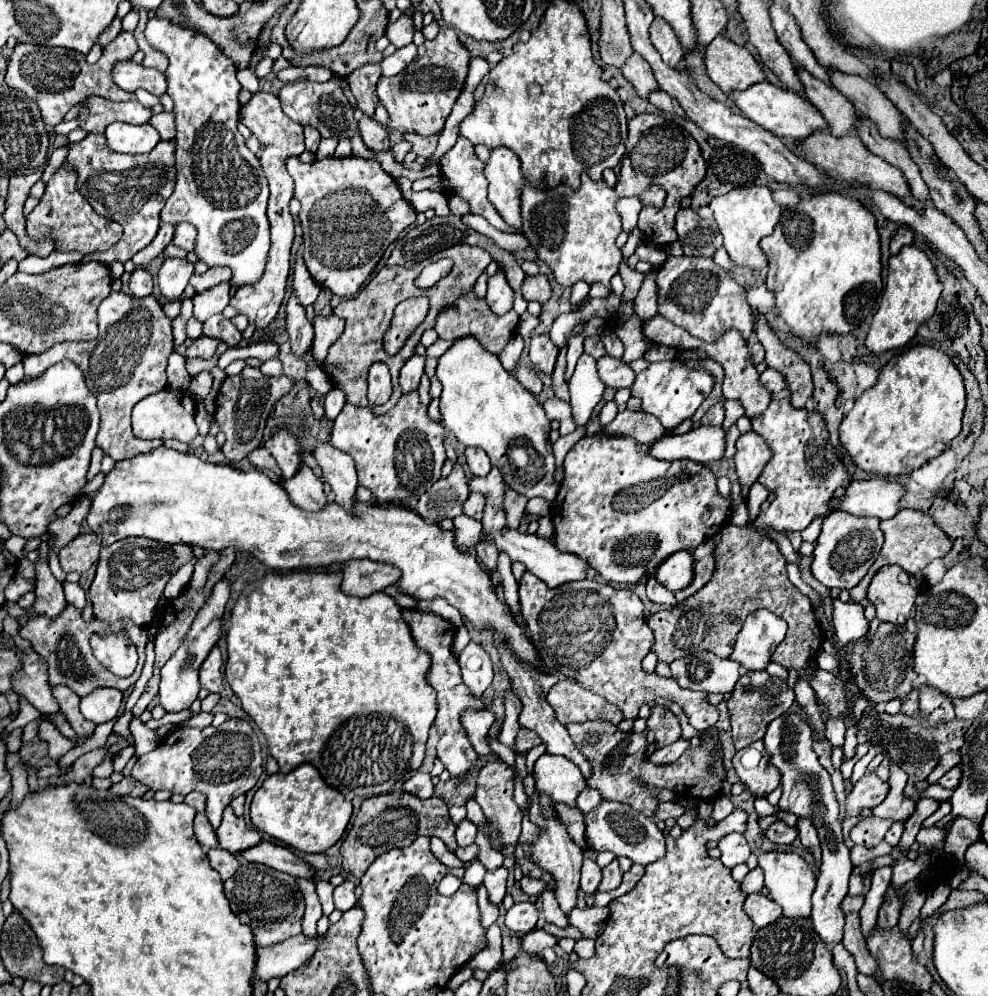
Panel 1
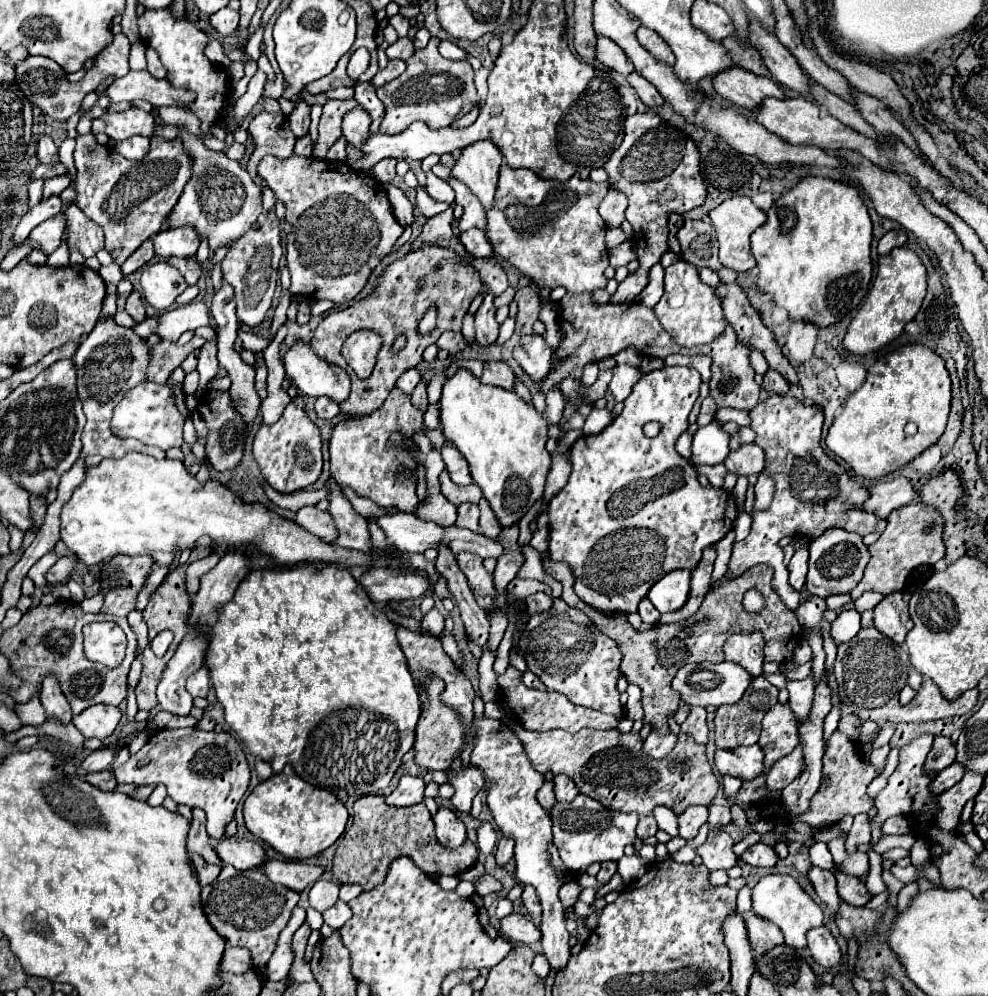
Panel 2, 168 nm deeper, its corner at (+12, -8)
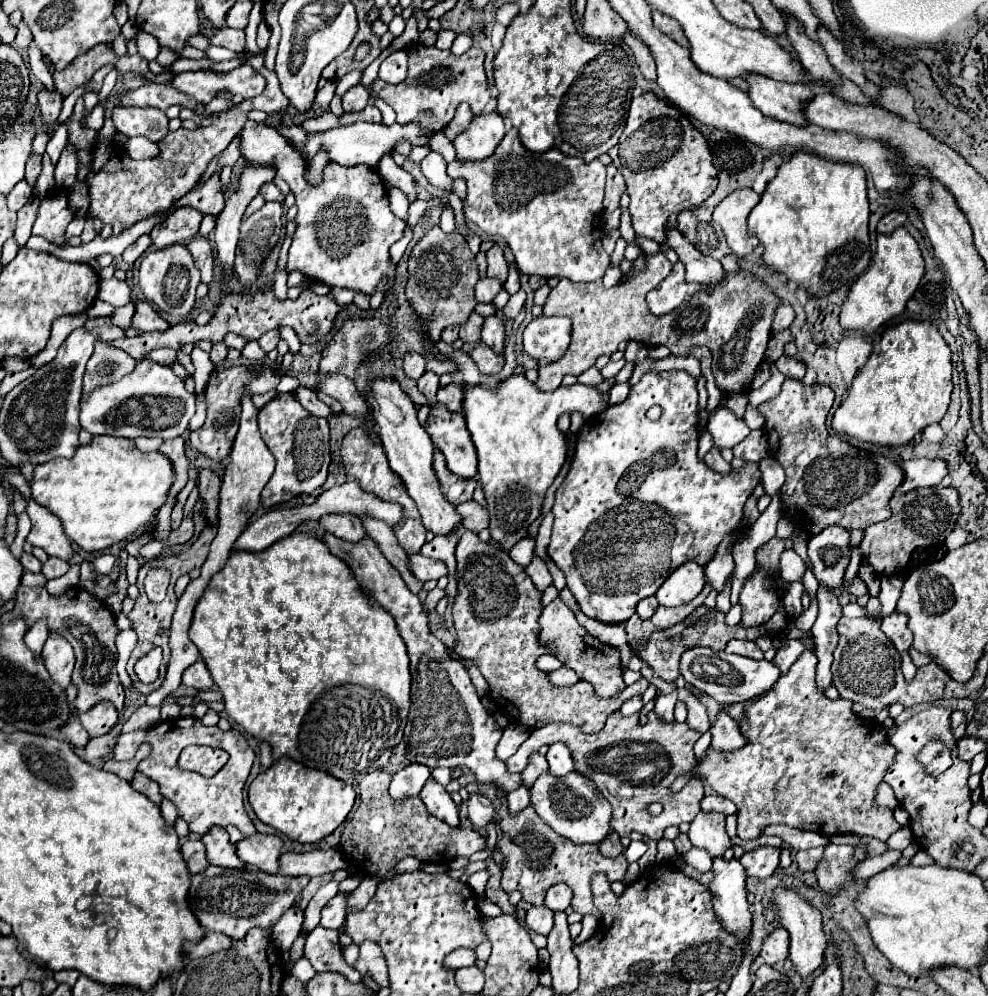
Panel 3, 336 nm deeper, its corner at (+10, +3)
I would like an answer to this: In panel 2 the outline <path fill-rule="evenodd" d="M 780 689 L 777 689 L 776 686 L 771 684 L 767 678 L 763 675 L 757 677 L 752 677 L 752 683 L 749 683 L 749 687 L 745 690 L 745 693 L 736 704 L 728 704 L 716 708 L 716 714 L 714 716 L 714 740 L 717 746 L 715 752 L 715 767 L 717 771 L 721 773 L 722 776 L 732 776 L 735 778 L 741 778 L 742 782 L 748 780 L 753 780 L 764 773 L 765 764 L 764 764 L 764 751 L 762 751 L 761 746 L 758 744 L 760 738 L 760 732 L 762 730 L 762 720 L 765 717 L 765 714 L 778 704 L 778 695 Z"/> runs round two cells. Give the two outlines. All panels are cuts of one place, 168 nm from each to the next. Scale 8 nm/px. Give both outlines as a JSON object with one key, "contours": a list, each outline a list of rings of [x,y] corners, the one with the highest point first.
{"contours":[[[[763,675],[752,677],[752,683],[736,704],[728,704],[716,708],[714,716],[714,740],[718,749],[733,750],[739,746],[750,746],[758,743],[765,714],[778,704],[780,689],[771,684]]],[[[758,743],[739,746],[733,750],[717,749],[714,756],[715,767],[722,776],[735,776],[746,782],[764,773],[764,753]]]]}

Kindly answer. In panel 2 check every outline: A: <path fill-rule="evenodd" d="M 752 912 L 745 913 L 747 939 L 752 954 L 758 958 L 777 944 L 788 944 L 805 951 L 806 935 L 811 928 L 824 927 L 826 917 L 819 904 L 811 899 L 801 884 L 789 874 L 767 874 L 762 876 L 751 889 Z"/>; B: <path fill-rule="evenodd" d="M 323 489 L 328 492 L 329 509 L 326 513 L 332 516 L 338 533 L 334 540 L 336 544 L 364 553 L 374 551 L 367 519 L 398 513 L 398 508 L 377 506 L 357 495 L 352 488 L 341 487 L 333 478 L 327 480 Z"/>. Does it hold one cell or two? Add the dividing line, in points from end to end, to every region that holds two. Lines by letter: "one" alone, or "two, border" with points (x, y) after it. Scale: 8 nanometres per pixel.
A: two, border (752, 912), (754, 911), (762, 918), (769, 919), (782, 934), (784, 942)
B: two, border (342, 487), (341, 490), (349, 500), (349, 503), (366, 519)

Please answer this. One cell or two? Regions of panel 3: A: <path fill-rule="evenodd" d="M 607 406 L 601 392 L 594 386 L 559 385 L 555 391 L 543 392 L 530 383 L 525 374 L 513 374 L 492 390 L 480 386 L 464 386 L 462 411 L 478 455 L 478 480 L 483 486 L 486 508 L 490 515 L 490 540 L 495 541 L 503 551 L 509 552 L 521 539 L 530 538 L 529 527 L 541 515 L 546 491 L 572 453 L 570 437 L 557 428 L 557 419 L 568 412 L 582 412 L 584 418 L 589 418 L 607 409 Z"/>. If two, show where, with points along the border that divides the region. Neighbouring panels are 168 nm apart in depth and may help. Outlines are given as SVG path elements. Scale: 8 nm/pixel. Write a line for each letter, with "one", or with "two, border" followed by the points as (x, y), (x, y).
A: one

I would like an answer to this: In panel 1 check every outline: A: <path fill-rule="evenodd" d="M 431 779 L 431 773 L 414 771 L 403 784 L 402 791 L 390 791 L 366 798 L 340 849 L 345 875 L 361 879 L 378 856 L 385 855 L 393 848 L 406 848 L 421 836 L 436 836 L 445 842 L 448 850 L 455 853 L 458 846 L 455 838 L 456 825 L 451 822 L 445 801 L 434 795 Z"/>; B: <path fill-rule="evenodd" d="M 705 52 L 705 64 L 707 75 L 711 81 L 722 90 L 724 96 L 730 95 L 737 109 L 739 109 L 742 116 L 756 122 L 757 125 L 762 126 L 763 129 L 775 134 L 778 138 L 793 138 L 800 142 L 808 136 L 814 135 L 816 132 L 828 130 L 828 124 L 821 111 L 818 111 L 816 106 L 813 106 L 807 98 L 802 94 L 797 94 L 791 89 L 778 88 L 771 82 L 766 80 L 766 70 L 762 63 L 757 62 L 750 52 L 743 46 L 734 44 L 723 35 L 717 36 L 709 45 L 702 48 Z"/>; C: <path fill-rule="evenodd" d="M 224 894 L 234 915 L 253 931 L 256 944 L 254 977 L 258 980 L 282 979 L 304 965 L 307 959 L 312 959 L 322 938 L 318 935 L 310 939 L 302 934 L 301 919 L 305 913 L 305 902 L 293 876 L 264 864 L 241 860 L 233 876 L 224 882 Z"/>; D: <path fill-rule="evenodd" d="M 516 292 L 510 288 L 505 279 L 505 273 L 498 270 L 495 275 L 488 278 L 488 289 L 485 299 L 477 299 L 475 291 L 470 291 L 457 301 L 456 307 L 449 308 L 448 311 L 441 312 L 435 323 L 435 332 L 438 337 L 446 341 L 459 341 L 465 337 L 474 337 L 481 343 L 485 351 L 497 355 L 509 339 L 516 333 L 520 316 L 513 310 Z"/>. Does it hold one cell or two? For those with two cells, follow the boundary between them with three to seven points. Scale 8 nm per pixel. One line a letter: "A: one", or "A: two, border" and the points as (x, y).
A: two, border (402, 791), (404, 790), (421, 798), (433, 795)
B: two, border (764, 81), (758, 81), (742, 90), (735, 90), (729, 94)
C: two, border (301, 933), (292, 935), (272, 945), (256, 947)
D: two, border (485, 299), (488, 307), (497, 316), (512, 309)

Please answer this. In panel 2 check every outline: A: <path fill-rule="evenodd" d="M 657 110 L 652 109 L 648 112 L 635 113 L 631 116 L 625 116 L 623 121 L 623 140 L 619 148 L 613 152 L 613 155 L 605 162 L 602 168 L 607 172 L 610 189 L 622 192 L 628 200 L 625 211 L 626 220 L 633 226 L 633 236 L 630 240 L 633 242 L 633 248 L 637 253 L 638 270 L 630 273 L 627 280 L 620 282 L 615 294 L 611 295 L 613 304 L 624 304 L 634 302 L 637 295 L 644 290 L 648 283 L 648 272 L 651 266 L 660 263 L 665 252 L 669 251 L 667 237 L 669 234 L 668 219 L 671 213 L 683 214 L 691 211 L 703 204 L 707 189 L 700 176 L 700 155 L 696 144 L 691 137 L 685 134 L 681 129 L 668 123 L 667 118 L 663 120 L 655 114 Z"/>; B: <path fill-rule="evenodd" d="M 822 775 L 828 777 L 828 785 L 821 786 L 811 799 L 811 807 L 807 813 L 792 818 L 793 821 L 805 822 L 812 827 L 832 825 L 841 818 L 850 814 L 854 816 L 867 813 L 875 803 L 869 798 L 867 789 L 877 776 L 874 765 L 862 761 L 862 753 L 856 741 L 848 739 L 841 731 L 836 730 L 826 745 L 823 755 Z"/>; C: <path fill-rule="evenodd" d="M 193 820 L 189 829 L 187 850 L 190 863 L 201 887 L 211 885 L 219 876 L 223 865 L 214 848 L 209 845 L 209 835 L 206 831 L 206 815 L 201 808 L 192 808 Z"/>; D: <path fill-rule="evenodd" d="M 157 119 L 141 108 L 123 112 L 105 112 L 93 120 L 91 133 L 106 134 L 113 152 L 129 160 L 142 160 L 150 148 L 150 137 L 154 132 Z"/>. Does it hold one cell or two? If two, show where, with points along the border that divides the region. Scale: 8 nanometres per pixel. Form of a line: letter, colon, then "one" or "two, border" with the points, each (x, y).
A: one
B: one
C: two, border (189, 854), (196, 852), (208, 862), (221, 865)
D: two, border (149, 138), (144, 135), (135, 134), (128, 138), (111, 142)

